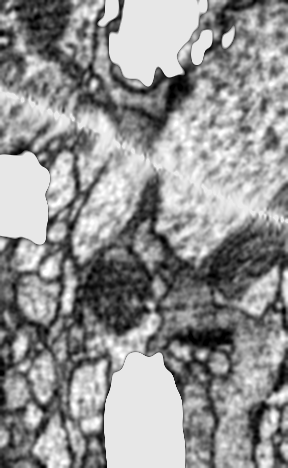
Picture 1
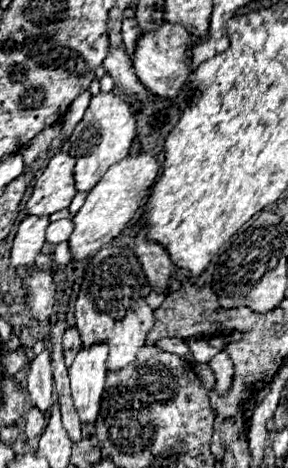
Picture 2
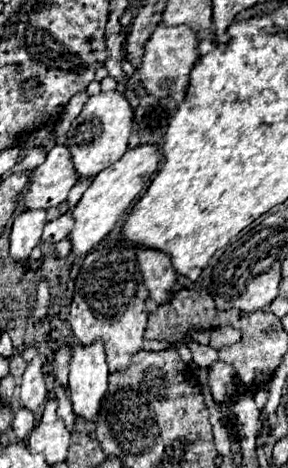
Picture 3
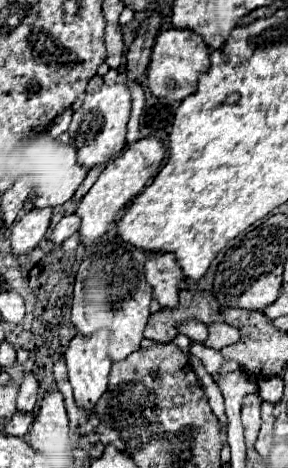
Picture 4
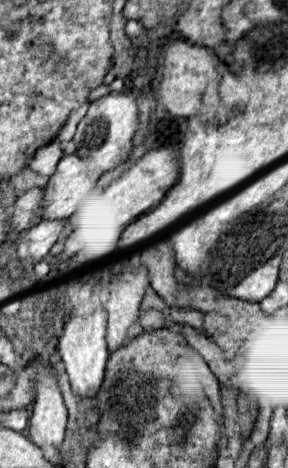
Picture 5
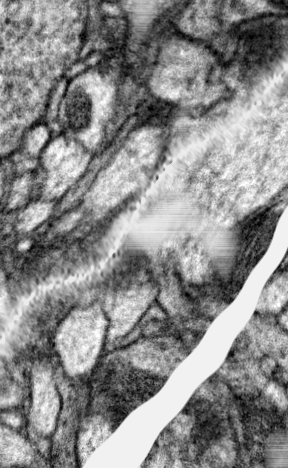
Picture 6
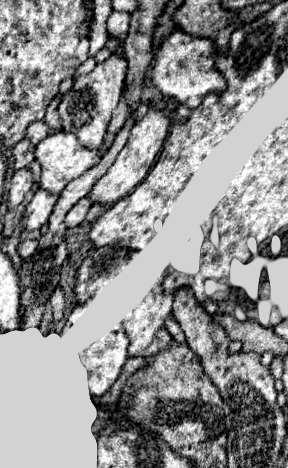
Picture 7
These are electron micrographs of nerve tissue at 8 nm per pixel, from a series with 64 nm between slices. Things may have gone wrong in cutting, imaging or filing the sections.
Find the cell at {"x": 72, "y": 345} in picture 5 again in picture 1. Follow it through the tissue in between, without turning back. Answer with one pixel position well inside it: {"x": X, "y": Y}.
{"x": 89, "y": 387}

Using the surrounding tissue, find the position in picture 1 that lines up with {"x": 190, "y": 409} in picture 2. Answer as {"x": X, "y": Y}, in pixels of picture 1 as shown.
{"x": 190, "y": 416}

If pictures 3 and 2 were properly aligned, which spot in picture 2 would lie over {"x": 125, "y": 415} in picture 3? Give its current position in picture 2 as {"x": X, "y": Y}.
{"x": 123, "y": 409}

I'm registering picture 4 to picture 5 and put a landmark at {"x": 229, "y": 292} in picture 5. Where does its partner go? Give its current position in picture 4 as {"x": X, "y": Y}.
{"x": 233, "y": 303}

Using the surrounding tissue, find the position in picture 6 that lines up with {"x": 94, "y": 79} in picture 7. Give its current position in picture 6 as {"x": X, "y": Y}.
{"x": 89, "y": 80}

